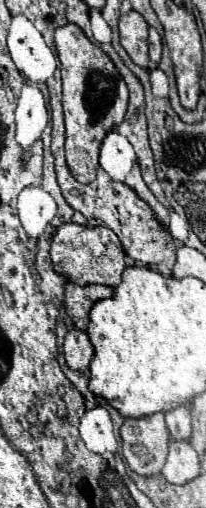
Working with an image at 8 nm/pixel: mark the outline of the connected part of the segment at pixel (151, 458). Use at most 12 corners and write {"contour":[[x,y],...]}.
{"contour":[[164,413],[124,419],[122,453],[134,473],[162,471],[170,441]]}

